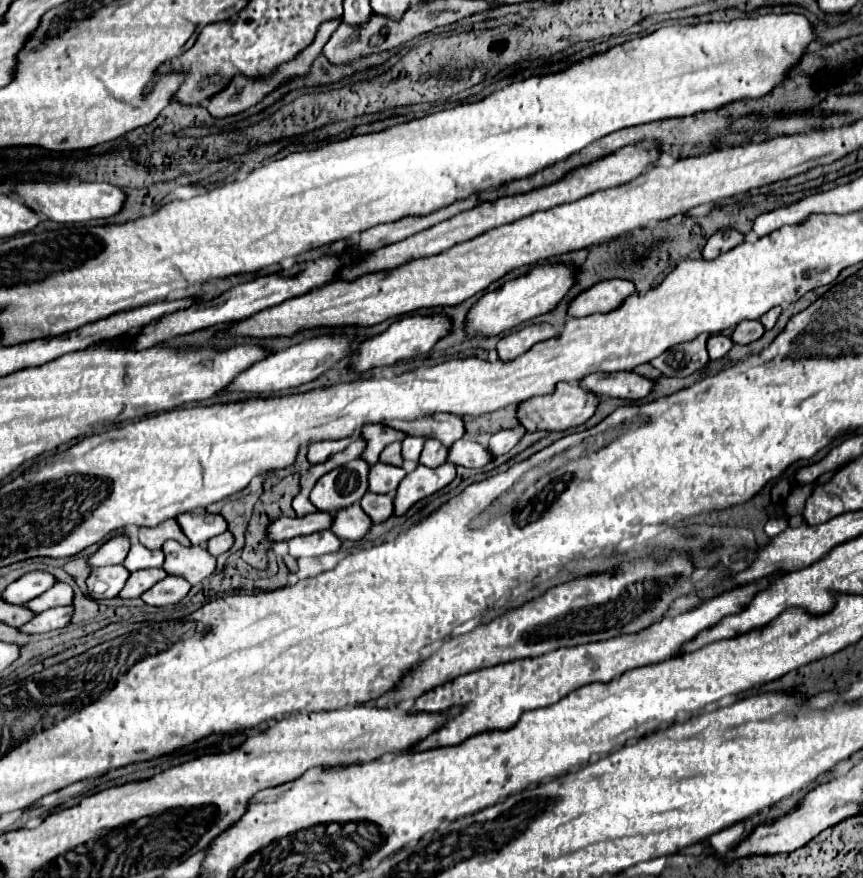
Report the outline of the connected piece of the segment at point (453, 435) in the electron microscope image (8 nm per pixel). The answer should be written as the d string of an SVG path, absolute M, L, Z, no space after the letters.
M436 414L432 418L422 418L416 422L386 422L388 426L406 432L408 436L422 436L422 438L434 438L440 440L446 448L450 448L456 440L460 440L466 434L464 422L460 418L452 418L450 414Z

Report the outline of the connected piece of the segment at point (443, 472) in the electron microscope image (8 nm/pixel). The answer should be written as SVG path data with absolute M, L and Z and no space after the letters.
M444 462L438 468L418 466L400 482L394 498L394 514L404 514L414 502L438 492L440 488L448 486L454 478L456 466L452 462Z

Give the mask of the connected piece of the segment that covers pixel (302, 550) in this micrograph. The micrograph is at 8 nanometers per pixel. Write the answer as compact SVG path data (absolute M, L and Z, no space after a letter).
M322 530L320 534L308 534L308 536L296 536L288 540L290 556L294 558L314 558L314 556L324 556L330 552L338 552L342 546L340 538L332 530Z

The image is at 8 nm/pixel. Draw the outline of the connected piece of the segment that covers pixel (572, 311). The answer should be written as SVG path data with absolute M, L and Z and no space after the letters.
M604 280L590 290L576 296L568 308L570 316L606 314L622 306L622 302L636 292L636 286L628 280Z

